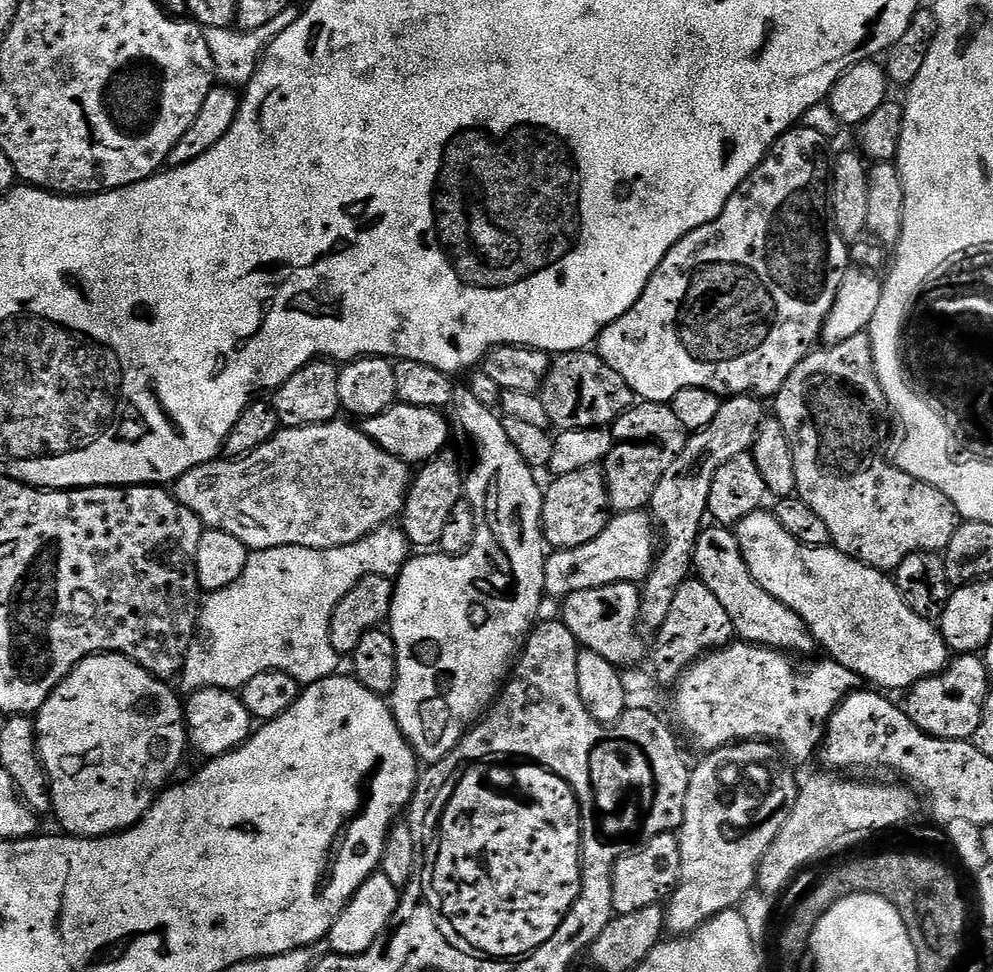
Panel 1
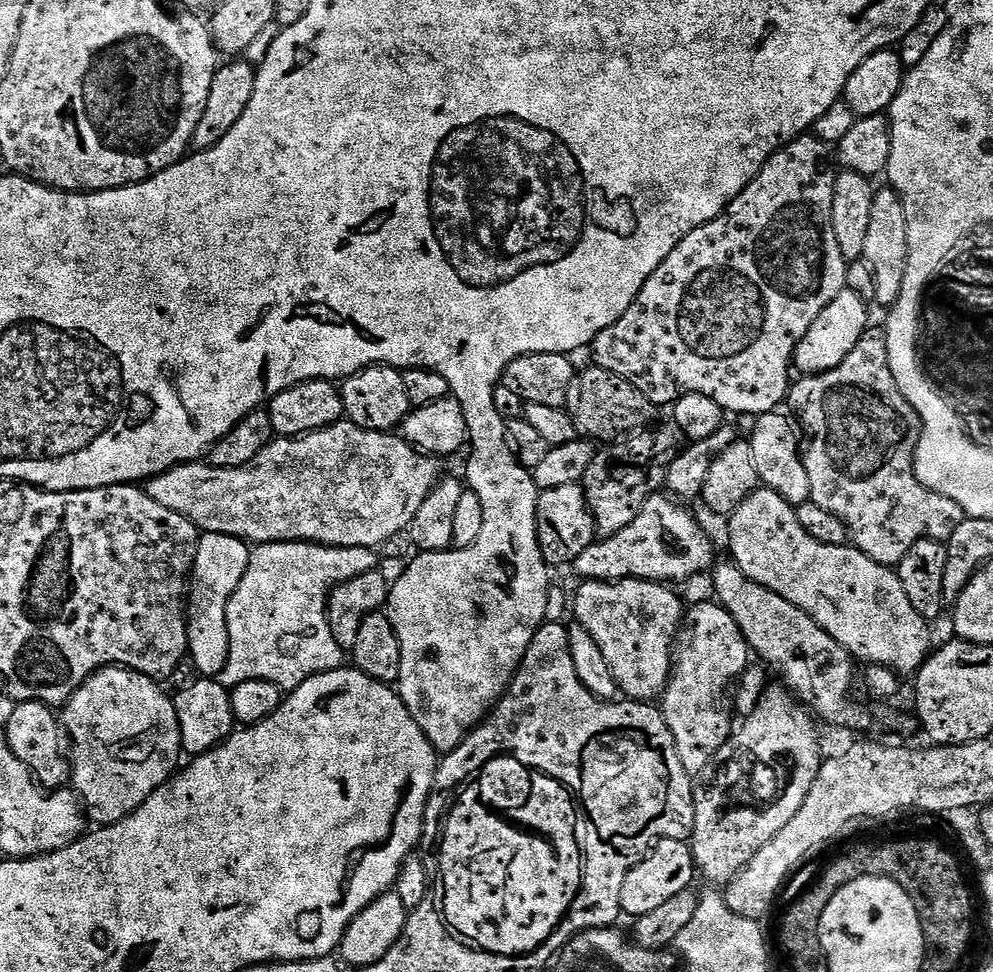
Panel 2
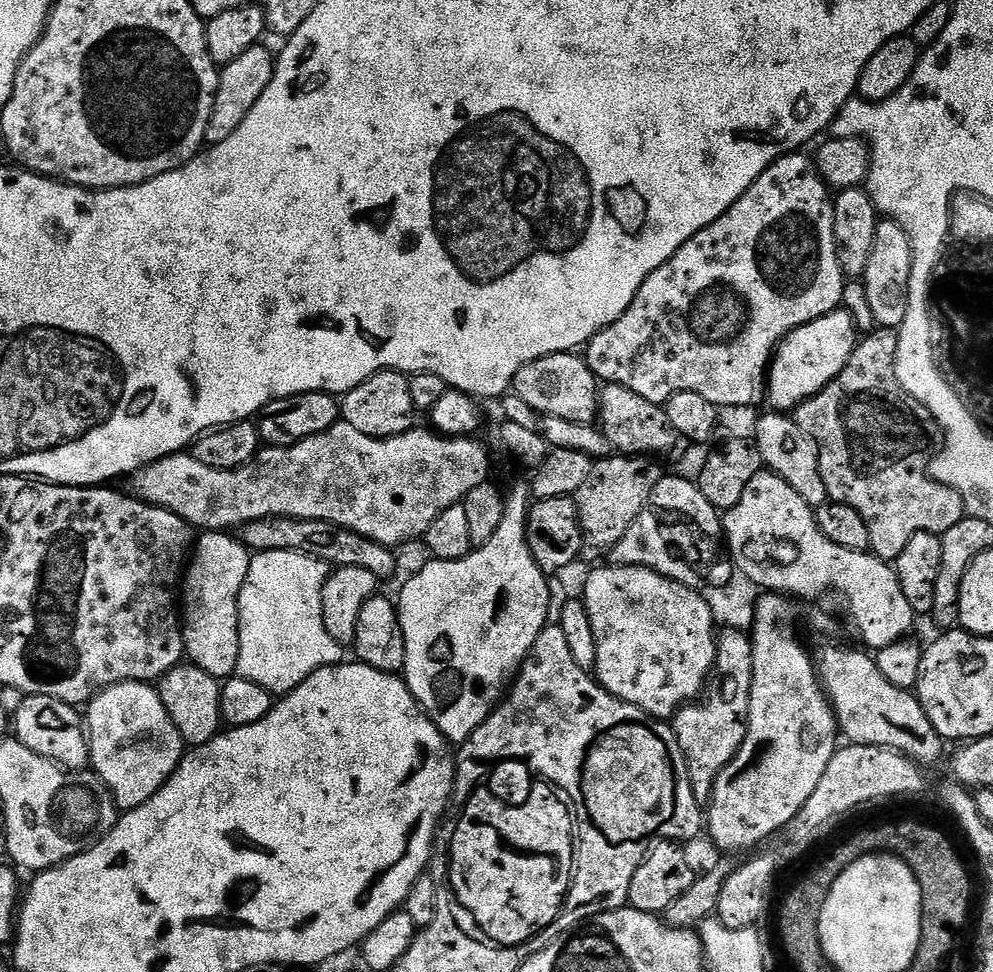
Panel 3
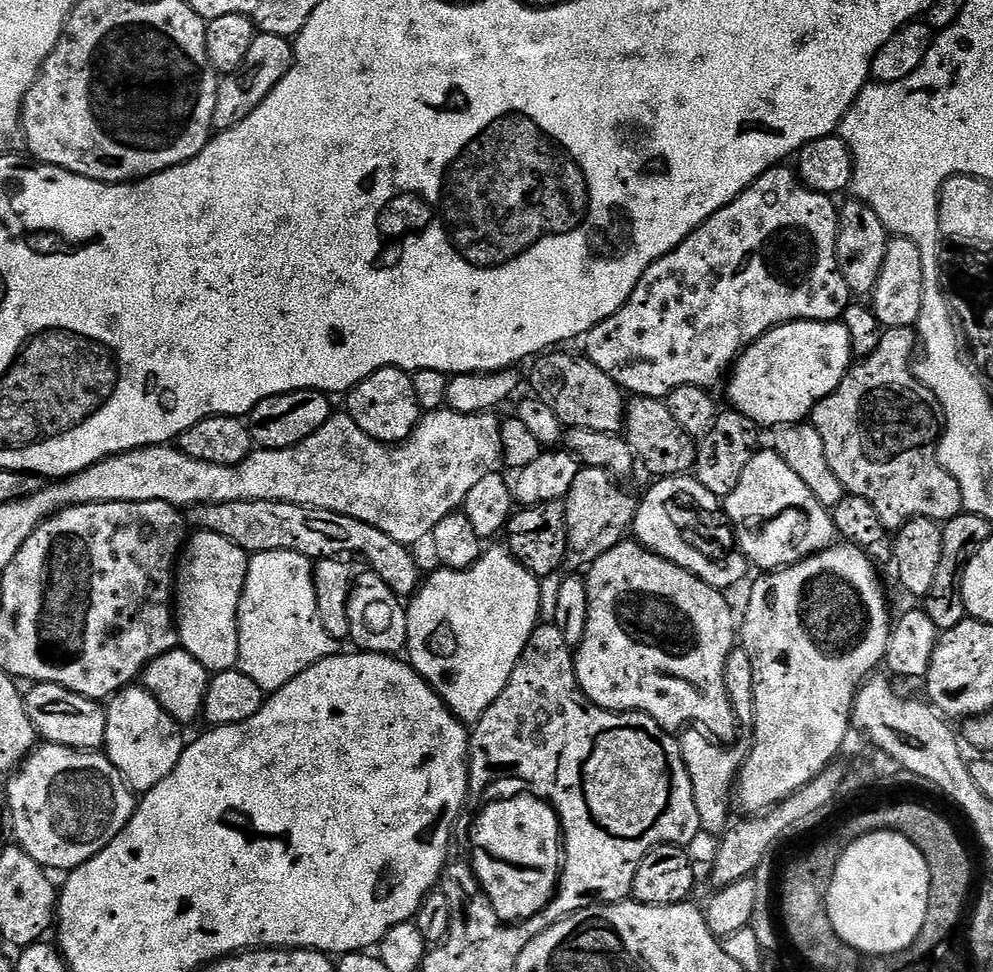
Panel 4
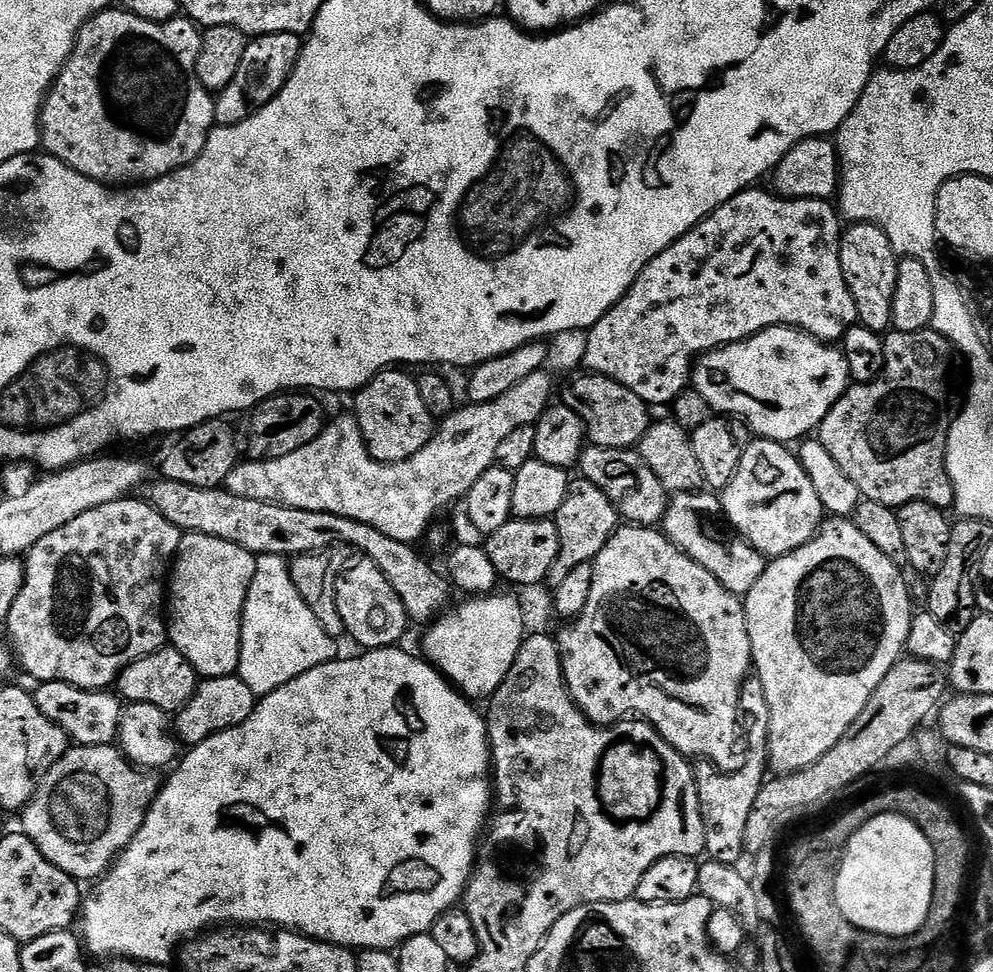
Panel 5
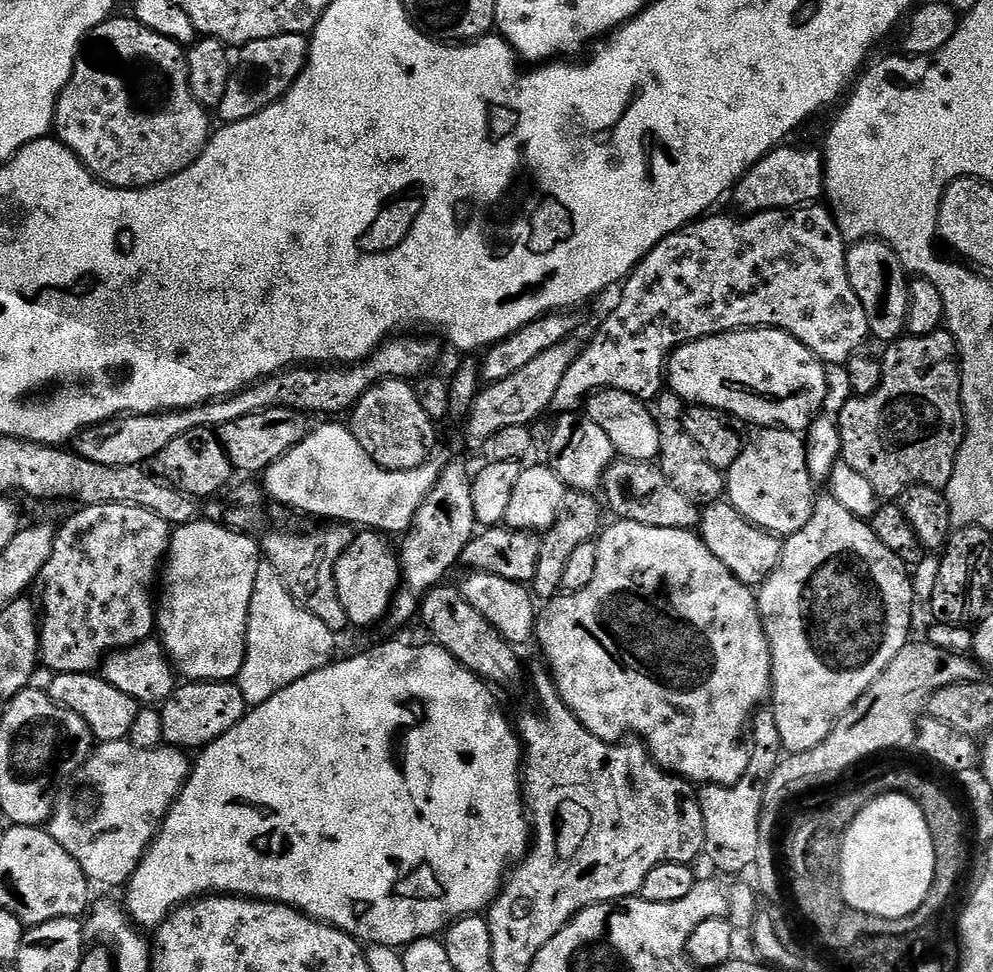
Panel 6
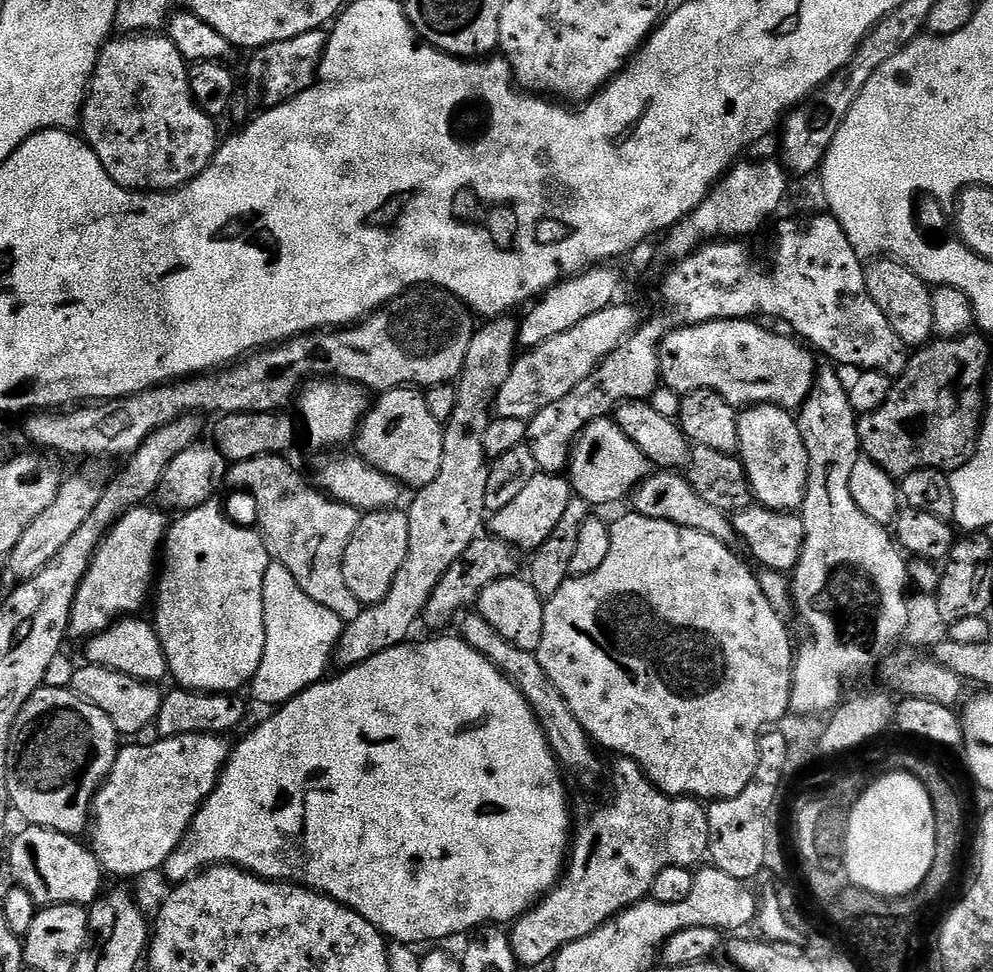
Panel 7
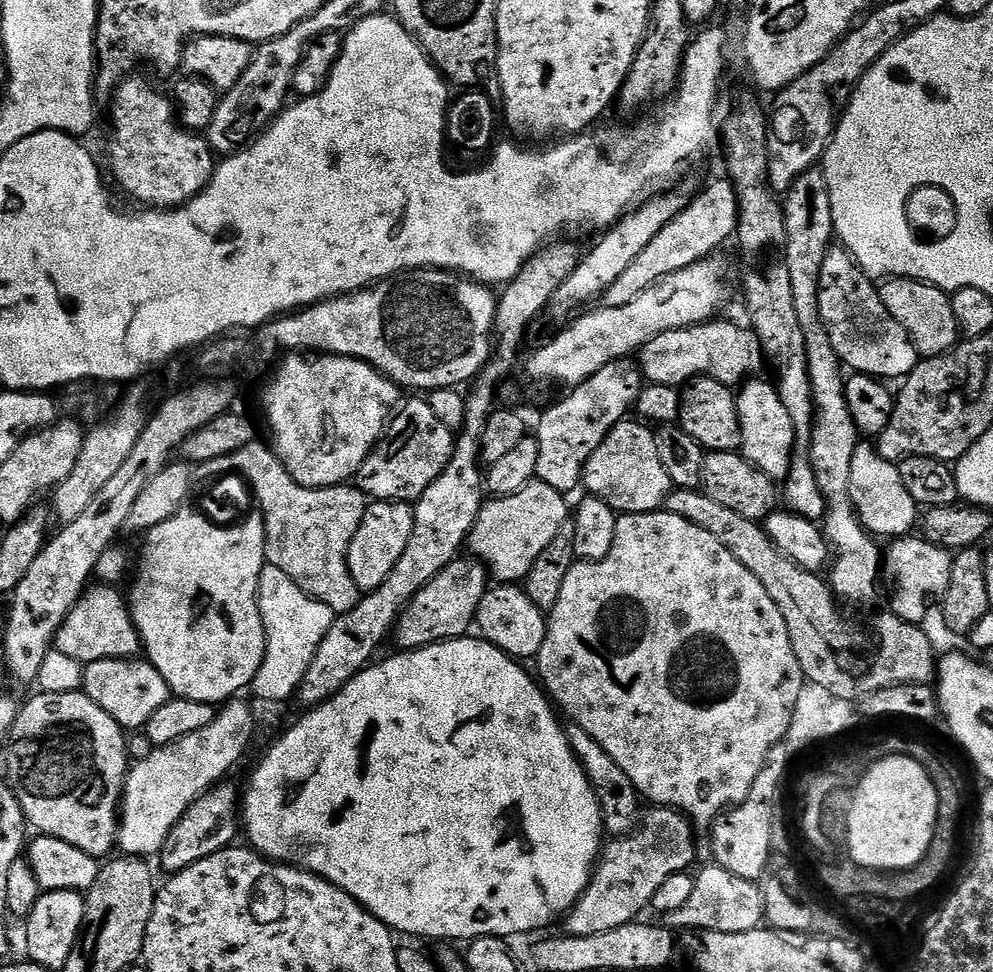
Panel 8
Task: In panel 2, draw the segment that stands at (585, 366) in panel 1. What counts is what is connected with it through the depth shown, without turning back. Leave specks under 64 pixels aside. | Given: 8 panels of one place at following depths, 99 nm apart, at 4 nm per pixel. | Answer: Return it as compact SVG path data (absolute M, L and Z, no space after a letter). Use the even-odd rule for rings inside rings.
M589 366L585 372L579 373L575 381L570 415L577 433L589 441L615 442L631 433L647 429L656 412L658 412L657 405L652 404L650 398L642 394L642 390L630 386L626 378L610 374L610 370Z

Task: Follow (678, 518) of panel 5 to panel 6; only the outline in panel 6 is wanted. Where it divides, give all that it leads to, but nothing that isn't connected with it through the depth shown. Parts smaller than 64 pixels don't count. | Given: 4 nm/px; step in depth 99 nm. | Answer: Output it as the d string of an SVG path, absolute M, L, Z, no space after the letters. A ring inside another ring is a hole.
M727 502L709 504L703 509L698 525L699 535L703 536L706 546L735 574L743 584L759 586L778 566L784 549L781 537L773 532L764 532L755 528L734 505Z

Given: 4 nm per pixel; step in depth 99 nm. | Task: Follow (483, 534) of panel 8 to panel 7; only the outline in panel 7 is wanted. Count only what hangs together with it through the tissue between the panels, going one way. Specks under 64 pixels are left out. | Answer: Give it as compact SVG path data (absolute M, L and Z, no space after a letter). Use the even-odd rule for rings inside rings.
M537 474L530 478L530 482L526 482L526 486L519 492L518 498L514 498L514 502L509 502L503 510L491 513L491 535L497 540L504 540L517 550L540 548L542 542L546 542L546 538L554 534L554 526L558 526L566 506L570 506L573 498L572 485L563 475Z

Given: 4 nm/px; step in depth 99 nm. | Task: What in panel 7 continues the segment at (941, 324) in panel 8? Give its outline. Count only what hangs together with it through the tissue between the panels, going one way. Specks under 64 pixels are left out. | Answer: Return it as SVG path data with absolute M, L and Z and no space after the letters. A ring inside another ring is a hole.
M876 258L865 267L864 277L870 298L878 302L878 310L886 314L886 322L894 326L894 334L898 334L905 346L915 350L924 347L933 339L930 288L922 278L918 278L918 274L894 259Z

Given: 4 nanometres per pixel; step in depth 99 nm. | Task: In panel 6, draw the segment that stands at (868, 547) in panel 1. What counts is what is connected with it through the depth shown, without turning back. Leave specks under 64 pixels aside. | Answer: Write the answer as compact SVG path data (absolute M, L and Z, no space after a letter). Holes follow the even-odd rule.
M937 330L925 336L905 334L899 340L891 341L885 348L888 349L885 350L884 356L882 355L884 377L878 386L878 390L874 390L868 396L848 398L848 401L841 406L840 412L838 411L838 423L840 425L840 455L843 463L854 466L854 470L858 470L858 474L862 474L862 478L866 478L870 482L870 486L874 486L877 497L892 502L900 497L911 484L925 484L931 488L947 489L950 478L954 474L954 466L960 453L960 447L964 441L966 425L964 423L964 404L960 401L962 365L956 347L956 339L947 330Z

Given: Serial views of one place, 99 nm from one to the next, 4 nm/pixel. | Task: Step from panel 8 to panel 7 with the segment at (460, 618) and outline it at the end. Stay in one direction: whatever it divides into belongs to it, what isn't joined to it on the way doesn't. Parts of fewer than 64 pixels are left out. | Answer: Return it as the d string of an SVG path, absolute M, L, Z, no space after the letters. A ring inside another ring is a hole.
M491 534L481 535L474 542L470 542L470 546L454 562L454 566L450 566L450 570L442 574L438 586L434 586L434 594L430 594L430 602L424 607L423 623L425 625L428 623L432 628L440 628L436 630L447 629L444 627L452 619L455 621L461 613L475 605L476 599L486 586L517 575L516 556L518 556L517 549L505 543L504 540L497 540Z

